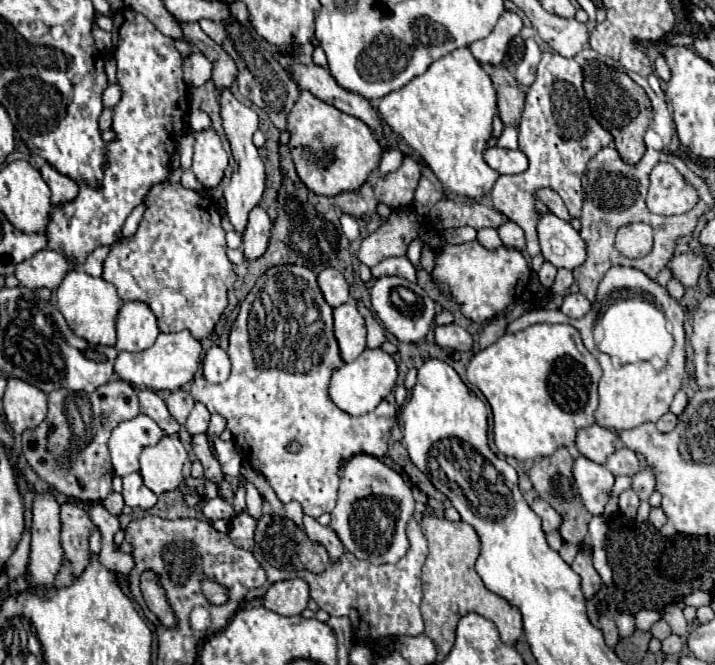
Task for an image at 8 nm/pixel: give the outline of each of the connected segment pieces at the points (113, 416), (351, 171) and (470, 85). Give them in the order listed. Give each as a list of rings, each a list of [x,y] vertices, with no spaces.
[[[114,380],[92,394],[72,390],[52,390],[48,394],[48,416],[36,430],[22,434],[22,454],[28,466],[54,490],[74,496],[80,502],[102,502],[112,492],[112,464],[108,438],[122,420],[140,414],[136,390]]]
[[[308,90],[300,92],[298,102],[288,114],[288,132],[288,148],[294,158],[296,172],[316,194],[336,196],[346,190],[358,190],[366,182],[368,174],[378,168],[382,158],[382,146],[362,120],[318,100]]]
[[[458,48],[438,58],[424,74],[412,78],[402,90],[384,96],[380,100],[378,112],[382,120],[422,156],[422,160],[430,166],[434,176],[440,180],[444,194],[452,194],[476,202],[478,198],[488,194],[496,178],[500,178],[500,174],[492,170],[482,158],[486,144],[492,136],[492,118],[496,114],[496,90],[492,86],[490,76],[482,70],[480,62],[476,62],[476,58],[470,54],[468,48]]]

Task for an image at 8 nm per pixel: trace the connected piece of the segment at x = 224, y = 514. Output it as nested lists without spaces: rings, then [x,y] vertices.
[[[212,498],[212,500],[204,500],[202,504],[202,514],[206,520],[218,520],[218,518],[232,518],[234,516],[234,510],[230,506],[228,500],[224,498]]]

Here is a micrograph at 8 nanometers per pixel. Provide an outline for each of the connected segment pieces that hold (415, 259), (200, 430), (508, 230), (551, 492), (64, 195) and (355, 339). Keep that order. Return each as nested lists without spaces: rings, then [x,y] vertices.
[[[414,240],[410,246],[408,246],[408,260],[414,264],[414,268],[416,270],[420,270],[422,268],[422,264],[420,264],[420,250],[422,250],[422,244],[420,244],[420,240]]]
[[[196,402],[196,406],[192,408],[190,416],[188,416],[188,422],[186,422],[186,430],[196,436],[196,434],[206,434],[208,430],[208,422],[210,422],[210,412],[204,404]]]
[[[506,222],[498,228],[498,234],[504,242],[504,246],[514,248],[514,250],[524,250],[526,246],[526,238],[524,238],[524,230],[520,230],[520,226],[516,226],[516,222]]]
[[[562,446],[554,454],[550,454],[550,456],[540,458],[540,460],[534,462],[534,466],[530,470],[530,480],[532,480],[532,486],[538,492],[538,496],[544,498],[562,516],[562,524],[560,524],[562,538],[566,542],[570,542],[570,544],[580,546],[588,538],[588,522],[590,522],[592,514],[584,508],[578,490],[574,490],[574,486],[572,486],[572,464],[574,464],[572,456]]]
[[[44,164],[40,168],[40,174],[44,178],[44,182],[48,184],[50,192],[52,192],[52,204],[58,206],[58,204],[64,204],[64,202],[72,202],[72,198],[76,198],[78,194],[78,184],[74,180],[70,180],[68,176],[56,172],[50,164]]]
[[[346,302],[344,306],[334,308],[334,336],[344,362],[356,360],[366,350],[364,316],[358,312],[356,304]]]

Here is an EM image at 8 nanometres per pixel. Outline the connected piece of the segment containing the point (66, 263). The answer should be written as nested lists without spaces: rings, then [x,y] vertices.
[[[40,250],[36,256],[24,260],[16,268],[16,278],[20,286],[36,290],[36,288],[58,288],[64,274],[72,268],[78,268],[76,262],[66,258],[56,250]]]

